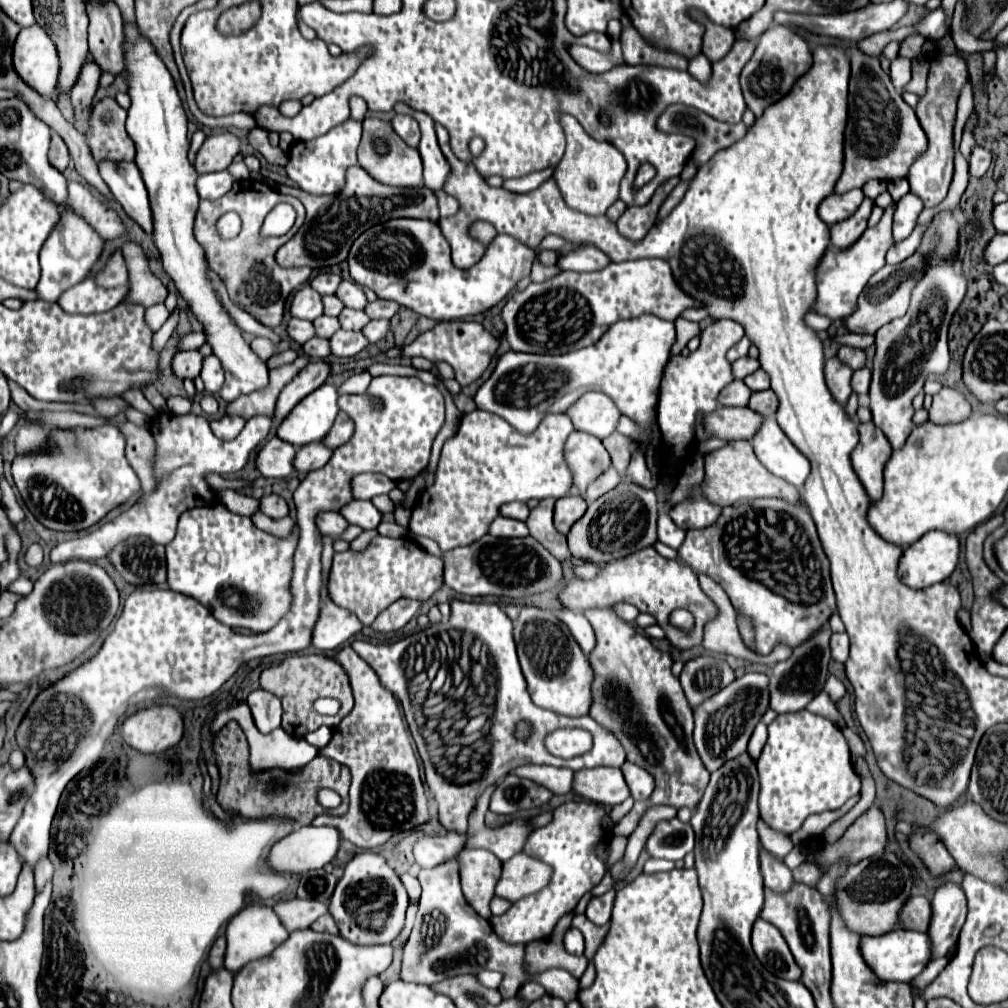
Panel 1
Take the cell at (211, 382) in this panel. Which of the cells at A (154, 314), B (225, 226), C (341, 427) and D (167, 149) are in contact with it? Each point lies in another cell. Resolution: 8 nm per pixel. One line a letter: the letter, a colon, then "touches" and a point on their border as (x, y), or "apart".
A: apart
B: apart
C: apart
D: touches (223, 371)

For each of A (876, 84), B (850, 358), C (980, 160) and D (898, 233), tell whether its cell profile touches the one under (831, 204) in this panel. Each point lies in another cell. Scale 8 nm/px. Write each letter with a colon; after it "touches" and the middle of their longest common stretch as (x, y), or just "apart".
A: touches (847, 191)
B: apart
C: apart
D: apart

